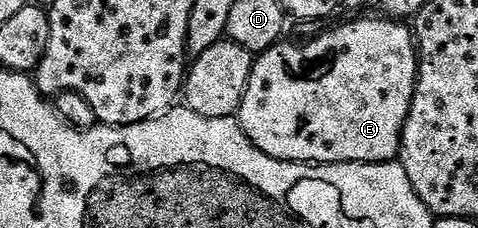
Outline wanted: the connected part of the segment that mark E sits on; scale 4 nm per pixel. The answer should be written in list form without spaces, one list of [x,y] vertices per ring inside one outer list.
[[[355,17],[352,23],[343,23],[308,43],[287,43],[280,41],[269,50],[262,52],[253,65],[253,73],[249,77],[249,85],[245,89],[243,103],[239,106],[237,116],[244,133],[253,141],[261,153],[274,159],[290,163],[310,163],[322,165],[325,163],[390,163],[400,154],[403,145],[403,126],[409,117],[409,111],[415,97],[415,83],[419,80],[419,49],[412,28],[406,22],[378,17]]]

